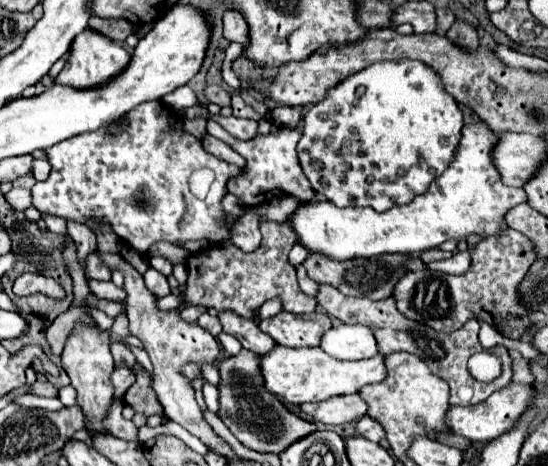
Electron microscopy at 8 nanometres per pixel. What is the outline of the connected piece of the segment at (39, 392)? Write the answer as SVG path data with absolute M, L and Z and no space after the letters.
M36 381L28 393L41 397L56 398L58 396L58 389L55 388L50 382L43 383Z

